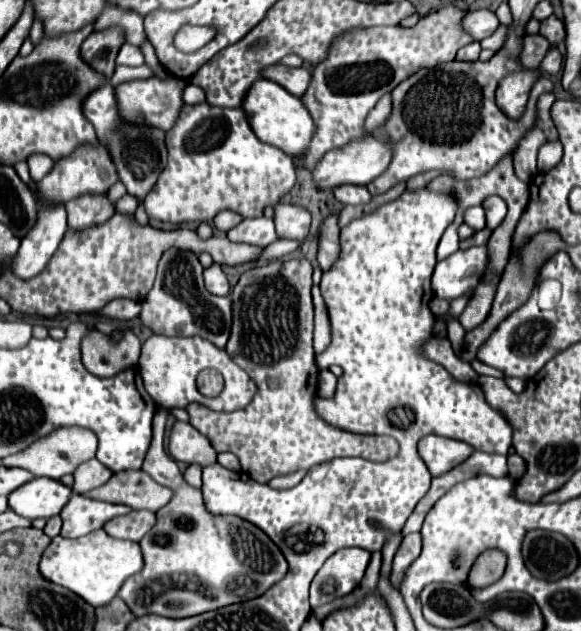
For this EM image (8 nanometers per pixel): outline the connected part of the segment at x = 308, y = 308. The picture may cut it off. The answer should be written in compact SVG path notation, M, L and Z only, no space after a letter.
M293 258L293 260L271 260L267 262L265 266L259 266L259 268L251 268L247 272L241 274L239 282L235 284L233 292L231 292L231 300L233 300L233 328L231 328L231 336L229 336L229 342L225 346L227 354L233 358L233 362L237 362L249 376L251 380L257 384L257 394L253 396L253 400L249 402L247 408L243 410L235 410L235 412L213 412L201 404L189 404L185 410L189 414L189 424L193 428L197 428L205 438L209 438L211 446L217 450L217 452L233 452L239 462L241 462L241 470L245 470L255 482L269 482L271 478L275 476L283 476L283 474L291 474L291 472L297 472L297 470L309 470L311 466L315 464L321 464L321 462L327 462L331 458L339 458L339 456L359 456L359 458L365 458L365 460L371 460L371 462L385 462L393 456L397 456L399 452L399 444L395 438L391 436L361 436L361 434L349 434L349 432L343 432L339 428L333 428L325 422L321 422L321 418L317 414L313 414L313 398L317 396L317 364L315 364L315 352L313 352L313 302L311 302L311 274L313 274L313 266L309 260L305 258Z

